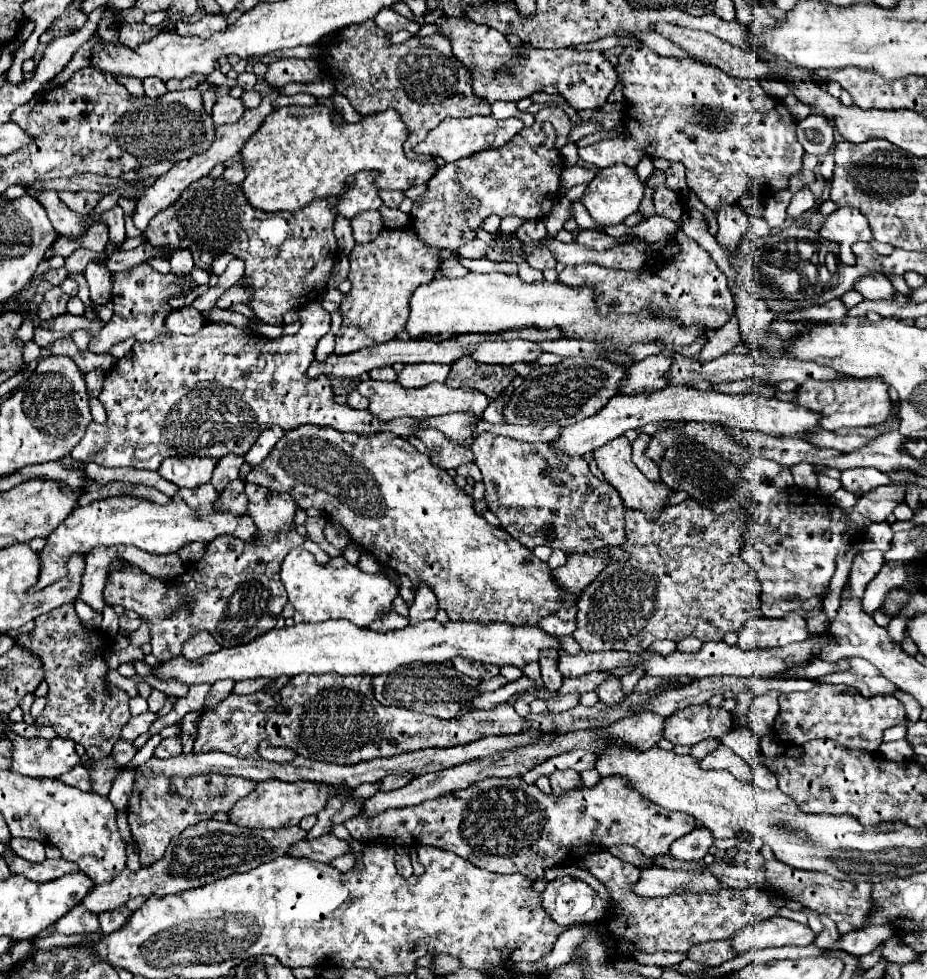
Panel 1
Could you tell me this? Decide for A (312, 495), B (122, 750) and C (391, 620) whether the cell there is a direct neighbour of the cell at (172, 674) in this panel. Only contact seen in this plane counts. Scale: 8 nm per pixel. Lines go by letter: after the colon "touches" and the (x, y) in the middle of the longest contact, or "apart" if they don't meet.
A: touches (493, 621)
B: apart
C: touches (388, 630)

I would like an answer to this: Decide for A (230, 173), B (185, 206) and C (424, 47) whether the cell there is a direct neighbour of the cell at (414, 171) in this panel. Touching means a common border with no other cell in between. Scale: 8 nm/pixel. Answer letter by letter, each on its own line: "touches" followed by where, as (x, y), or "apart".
A: touches (243, 173)
B: touches (276, 211)
C: touches (402, 122)

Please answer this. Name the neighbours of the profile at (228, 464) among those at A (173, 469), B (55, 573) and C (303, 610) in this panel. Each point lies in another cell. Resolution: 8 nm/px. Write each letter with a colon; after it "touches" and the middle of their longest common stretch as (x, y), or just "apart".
A: touches (213, 470)
B: touches (214, 487)
C: apart

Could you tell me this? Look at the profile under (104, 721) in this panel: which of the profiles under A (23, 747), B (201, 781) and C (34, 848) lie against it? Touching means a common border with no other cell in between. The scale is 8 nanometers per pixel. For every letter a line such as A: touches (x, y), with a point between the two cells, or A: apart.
A: touches (67, 738)
B: apart
C: apart

